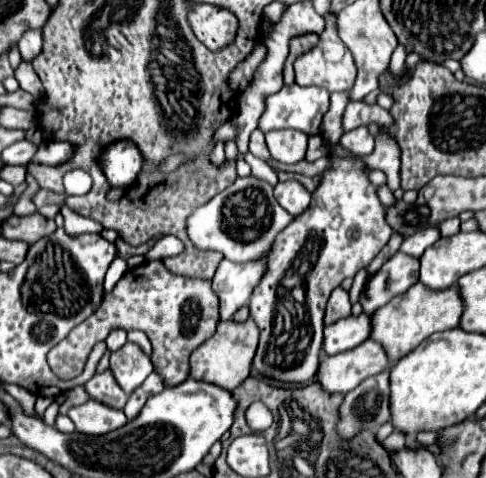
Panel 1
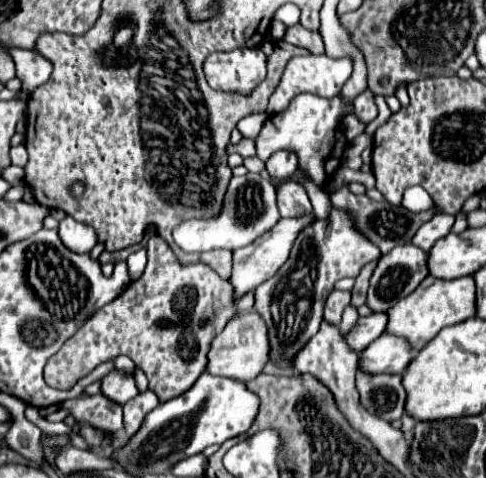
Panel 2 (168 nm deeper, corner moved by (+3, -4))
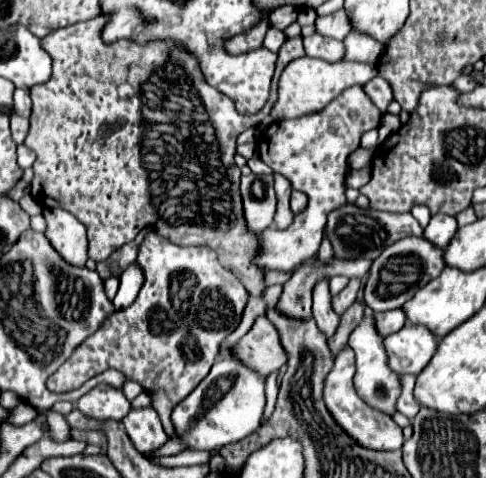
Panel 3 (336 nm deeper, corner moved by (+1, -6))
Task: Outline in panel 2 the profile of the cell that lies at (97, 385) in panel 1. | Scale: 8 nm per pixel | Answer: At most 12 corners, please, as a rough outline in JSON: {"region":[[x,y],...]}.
{"region":[[103,394],[63,402],[77,422],[107,432],[123,428],[123,406]]}

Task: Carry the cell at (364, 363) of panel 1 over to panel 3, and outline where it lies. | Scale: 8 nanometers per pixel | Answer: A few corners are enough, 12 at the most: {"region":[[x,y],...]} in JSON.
{"region":[[405,324],[385,338],[389,366],[419,374],[437,350],[437,336]]}

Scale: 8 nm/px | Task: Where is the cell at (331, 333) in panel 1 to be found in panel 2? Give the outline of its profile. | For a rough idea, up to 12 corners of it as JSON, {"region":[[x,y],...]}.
{"region":[[387,314],[359,318],[343,336],[361,352],[385,332]]}

